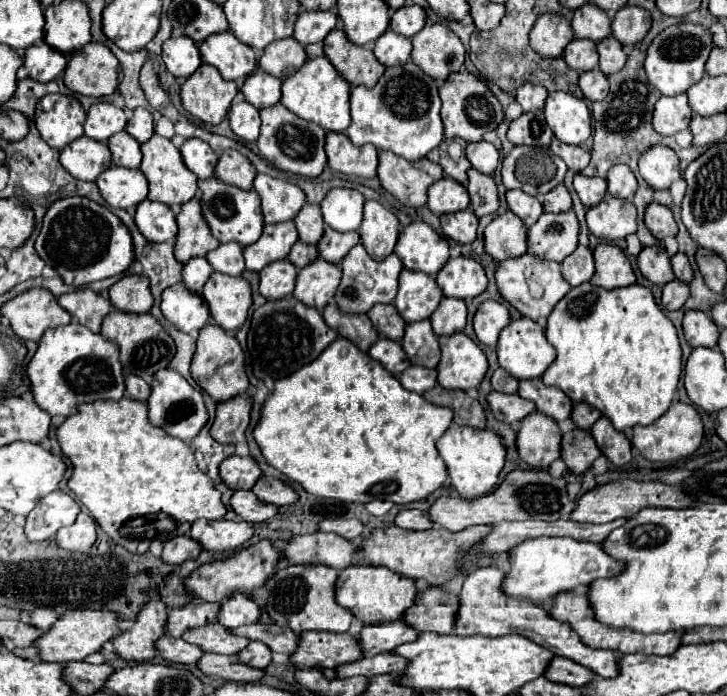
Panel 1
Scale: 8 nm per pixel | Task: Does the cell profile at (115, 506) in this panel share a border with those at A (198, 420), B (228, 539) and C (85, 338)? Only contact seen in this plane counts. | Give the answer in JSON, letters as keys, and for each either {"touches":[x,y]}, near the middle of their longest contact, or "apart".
{"A":{"touches":[163,428]},"B":{"touches":[203,518]},"C":{"touches":[93,401]}}

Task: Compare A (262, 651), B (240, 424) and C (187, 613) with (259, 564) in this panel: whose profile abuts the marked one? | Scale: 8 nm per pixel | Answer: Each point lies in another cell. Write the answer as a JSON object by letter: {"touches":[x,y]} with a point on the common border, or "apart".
{"A":"apart","B":"apart","C":{"touches":[206,601]}}

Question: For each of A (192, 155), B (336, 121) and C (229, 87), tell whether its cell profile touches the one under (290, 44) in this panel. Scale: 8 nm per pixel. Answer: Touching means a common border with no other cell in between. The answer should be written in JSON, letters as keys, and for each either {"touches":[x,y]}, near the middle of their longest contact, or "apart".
{"A":"apart","B":{"touches":[295,71]},"C":"apart"}

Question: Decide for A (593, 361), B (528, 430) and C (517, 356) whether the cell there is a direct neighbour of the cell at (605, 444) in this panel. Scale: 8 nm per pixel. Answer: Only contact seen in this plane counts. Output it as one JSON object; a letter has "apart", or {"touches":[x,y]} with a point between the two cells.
{"A":{"touches":[613,425]},"B":"apart","C":"apart"}

